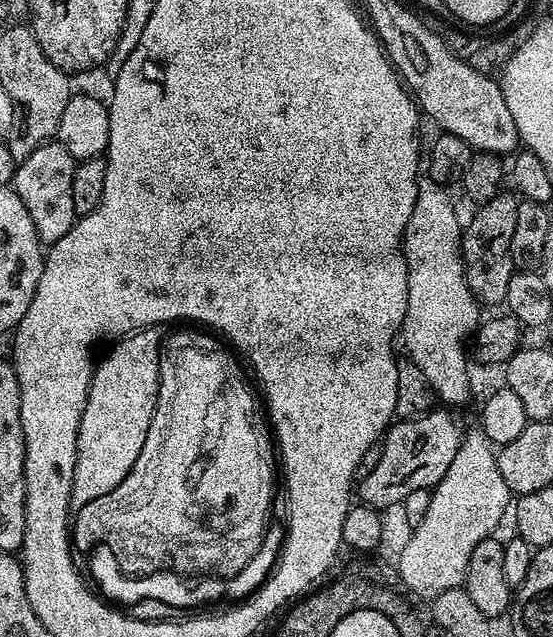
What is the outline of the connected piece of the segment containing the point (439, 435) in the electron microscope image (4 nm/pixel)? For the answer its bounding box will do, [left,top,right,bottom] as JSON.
[359,407,465,510]

